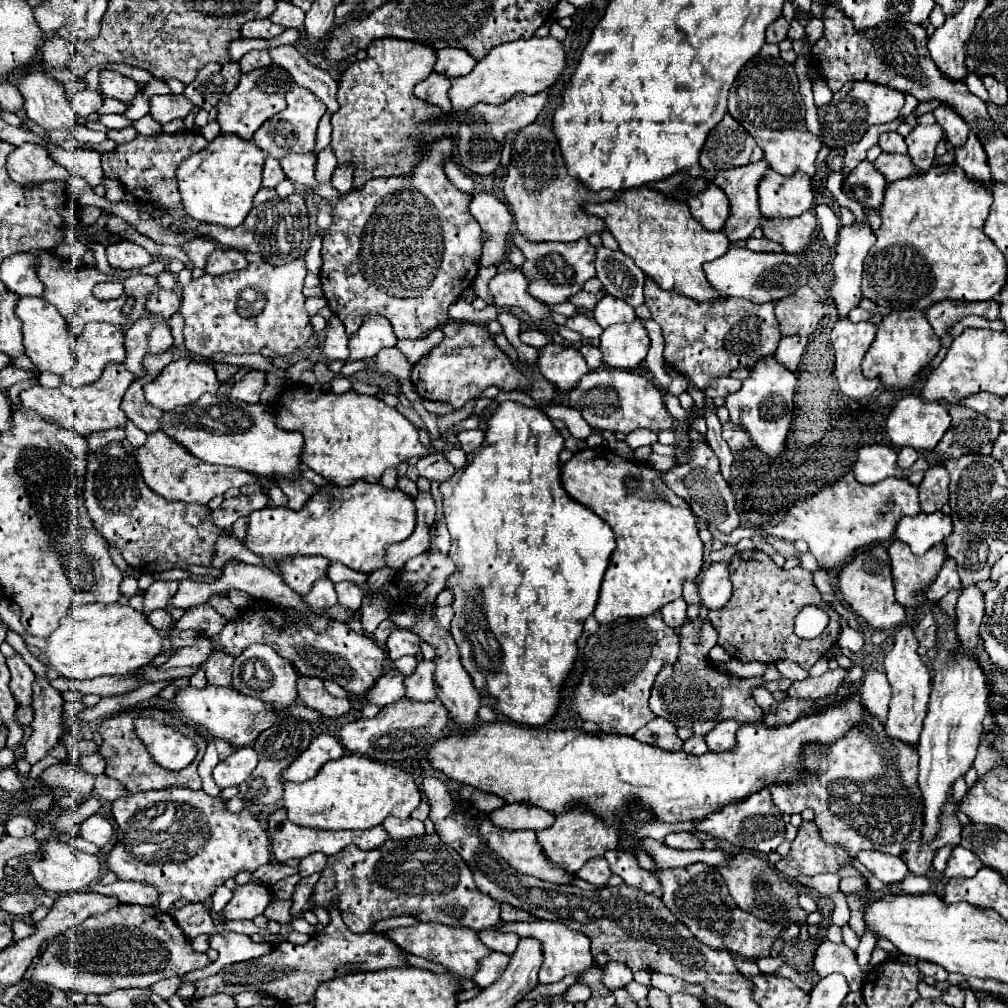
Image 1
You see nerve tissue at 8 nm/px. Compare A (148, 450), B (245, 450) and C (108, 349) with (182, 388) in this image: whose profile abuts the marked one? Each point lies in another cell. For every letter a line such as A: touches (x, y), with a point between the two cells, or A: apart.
A: apart
B: touches (191, 403)
C: apart

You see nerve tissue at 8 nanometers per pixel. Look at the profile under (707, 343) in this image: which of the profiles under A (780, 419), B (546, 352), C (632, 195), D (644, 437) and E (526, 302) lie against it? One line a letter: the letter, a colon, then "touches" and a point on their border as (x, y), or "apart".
A: touches (762, 357)
B: apart
C: touches (680, 293)
D: apart
E: apart

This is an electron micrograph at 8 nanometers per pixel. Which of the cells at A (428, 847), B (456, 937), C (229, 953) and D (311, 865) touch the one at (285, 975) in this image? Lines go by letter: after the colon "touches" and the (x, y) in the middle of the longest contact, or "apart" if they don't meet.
A: touches (344, 922)
B: touches (394, 944)
C: touches (236, 962)
D: apart

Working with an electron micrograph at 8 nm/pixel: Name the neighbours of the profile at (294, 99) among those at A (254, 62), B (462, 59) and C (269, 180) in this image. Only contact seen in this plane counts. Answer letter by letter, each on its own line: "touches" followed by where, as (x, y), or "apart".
A: apart
B: apart
C: touches (273, 156)

